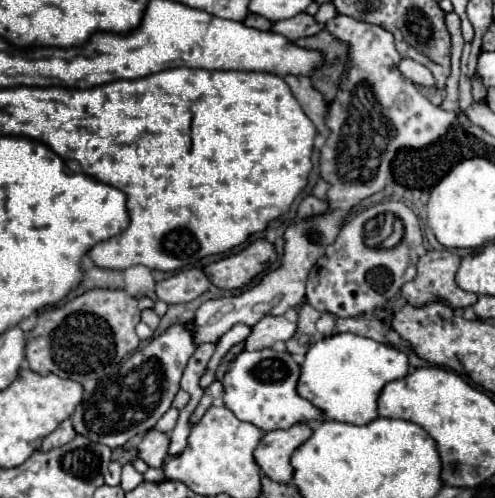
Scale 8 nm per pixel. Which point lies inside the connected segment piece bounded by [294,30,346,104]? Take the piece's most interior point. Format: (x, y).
(325, 79)

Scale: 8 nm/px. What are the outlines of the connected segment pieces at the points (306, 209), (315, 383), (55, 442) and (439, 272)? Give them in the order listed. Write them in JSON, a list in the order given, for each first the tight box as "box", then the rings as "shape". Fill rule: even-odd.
[{"box":[298,196,328,218],"shape":[[[306,196],[306,198],[300,202],[300,206],[298,206],[298,216],[306,218],[306,216],[312,216],[312,214],[320,214],[320,212],[324,212],[324,210],[328,210],[326,202],[318,200],[316,196]]]},{"box":[298,334,408,424],"shape":[[[334,334],[314,342],[300,364],[298,394],[312,402],[326,420],[346,424],[368,424],[378,416],[376,400],[384,384],[408,374],[404,352],[358,334]]]},{"box":[42,418,76,450],"shape":[[[66,418],[52,434],[48,434],[48,438],[44,438],[42,450],[50,450],[50,448],[56,448],[56,446],[64,446],[74,436],[76,436],[76,430],[72,426],[72,418]]]},{"box":[402,248,478,310],"shape":[[[442,248],[442,250],[428,250],[418,260],[418,272],[416,272],[414,280],[410,280],[410,282],[406,282],[402,286],[402,296],[412,306],[424,306],[424,304],[434,302],[434,300],[442,300],[448,306],[452,306],[454,310],[464,310],[466,306],[472,306],[478,300],[478,296],[458,288],[456,282],[454,282],[454,274],[456,274],[458,266],[460,266],[460,256],[458,254],[454,254],[454,252],[446,250],[446,248]]]}]

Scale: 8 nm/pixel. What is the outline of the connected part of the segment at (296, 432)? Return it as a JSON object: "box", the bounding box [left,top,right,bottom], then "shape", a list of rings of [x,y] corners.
{"box":[254,422,312,482],"shape":[[[298,422],[288,430],[266,432],[254,450],[260,470],[274,482],[288,482],[294,472],[290,466],[290,456],[310,434],[312,430],[304,422]]]}

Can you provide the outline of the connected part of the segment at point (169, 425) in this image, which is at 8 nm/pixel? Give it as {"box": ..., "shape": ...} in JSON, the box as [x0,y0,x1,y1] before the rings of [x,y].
{"box":[154,406,180,434],"shape":[[[172,406],[172,408],[170,408],[170,410],[168,410],[160,420],[158,420],[158,424],[156,424],[154,428],[156,428],[158,432],[166,432],[166,434],[172,432],[172,428],[174,428],[176,422],[178,422],[178,414],[180,414],[180,410]]]}

